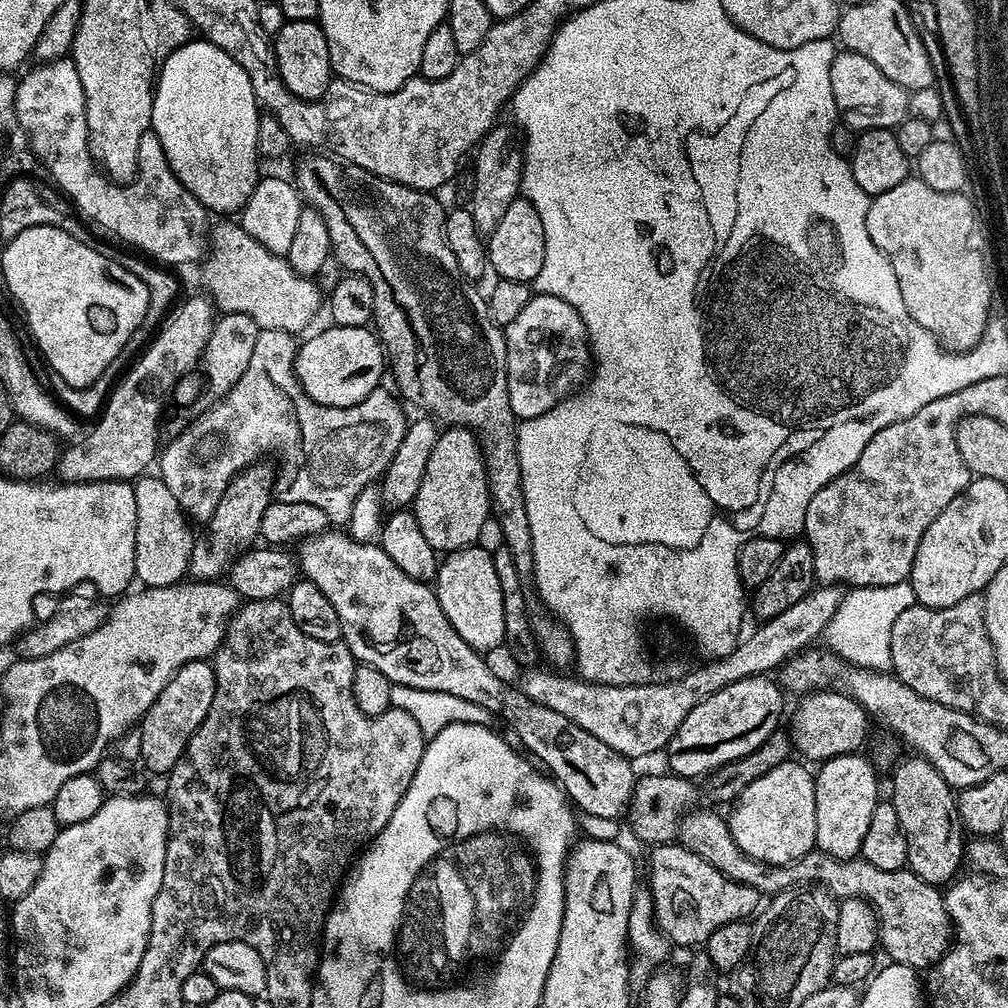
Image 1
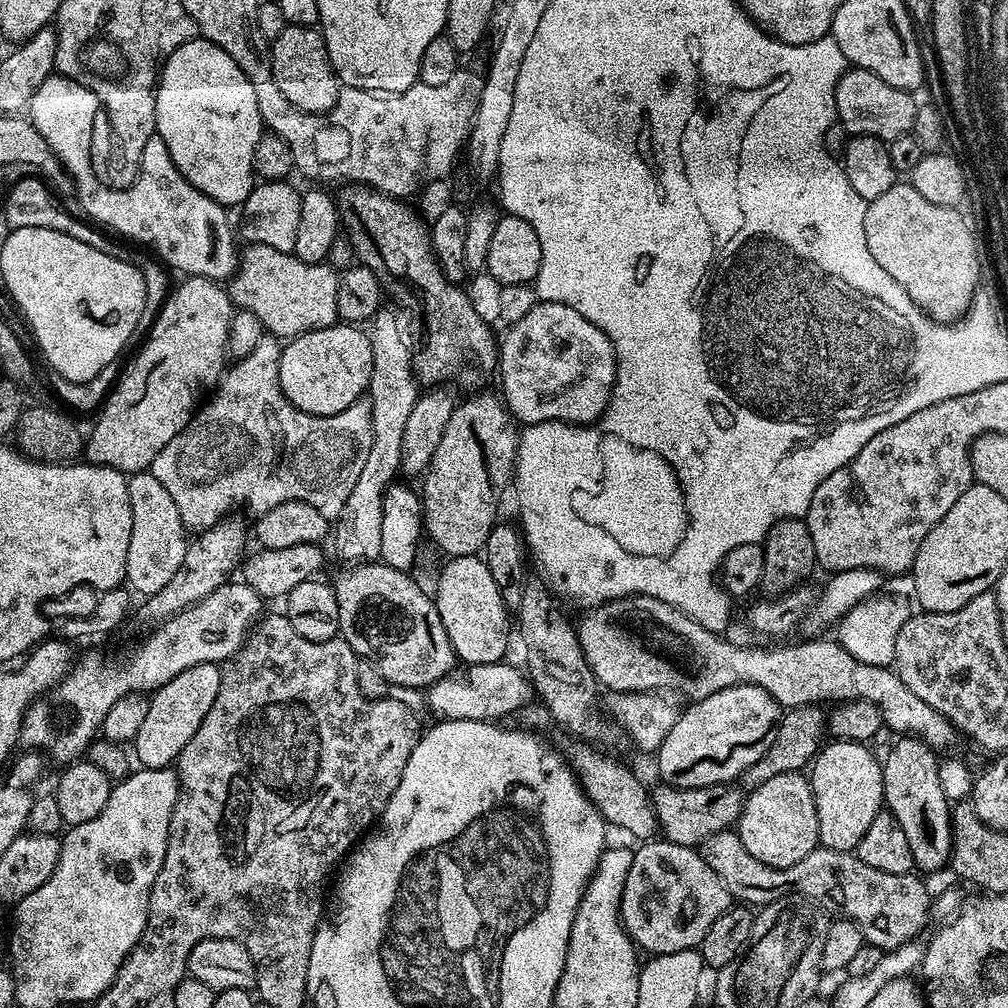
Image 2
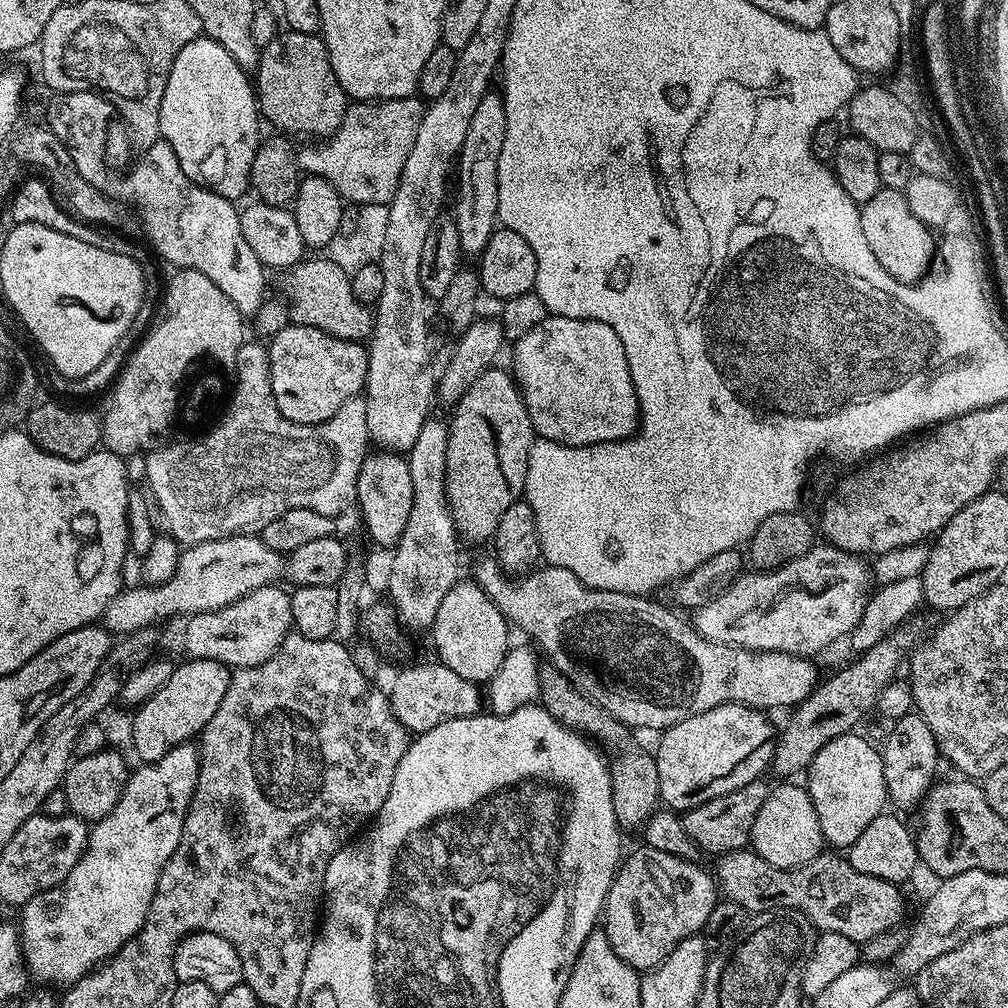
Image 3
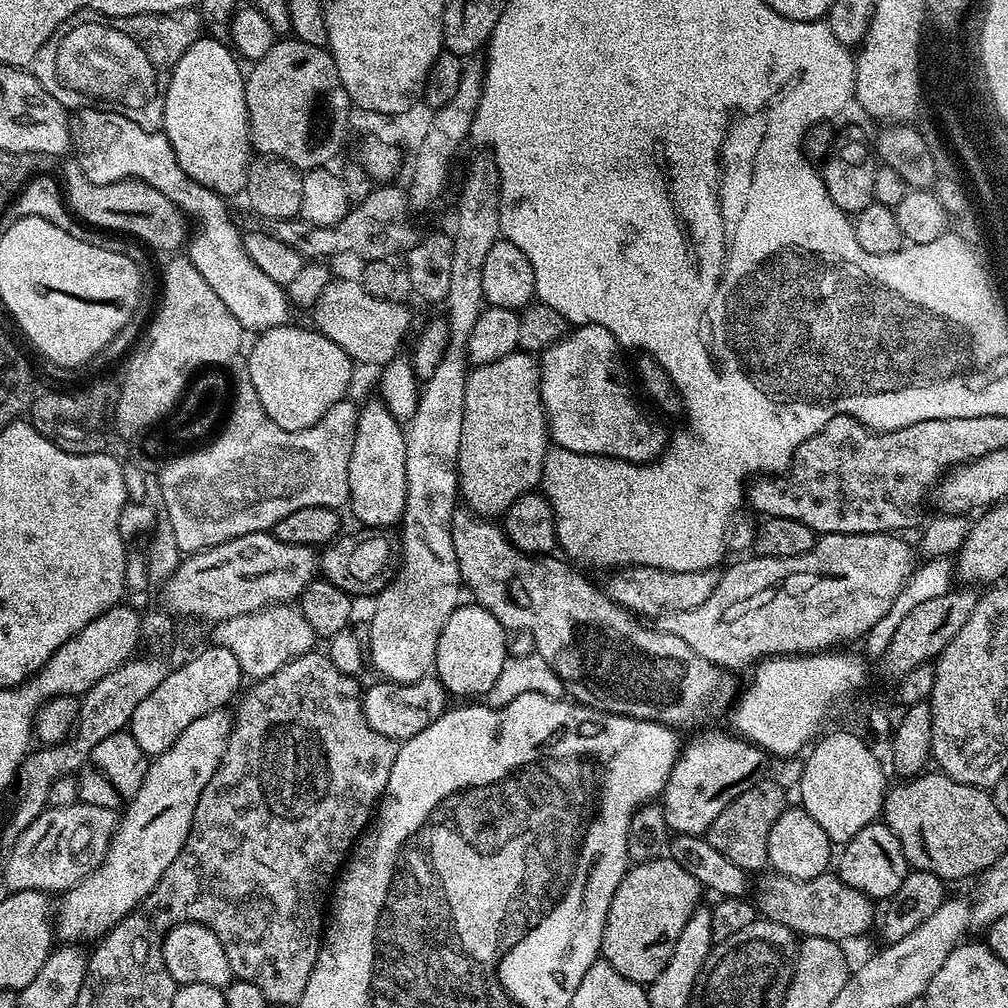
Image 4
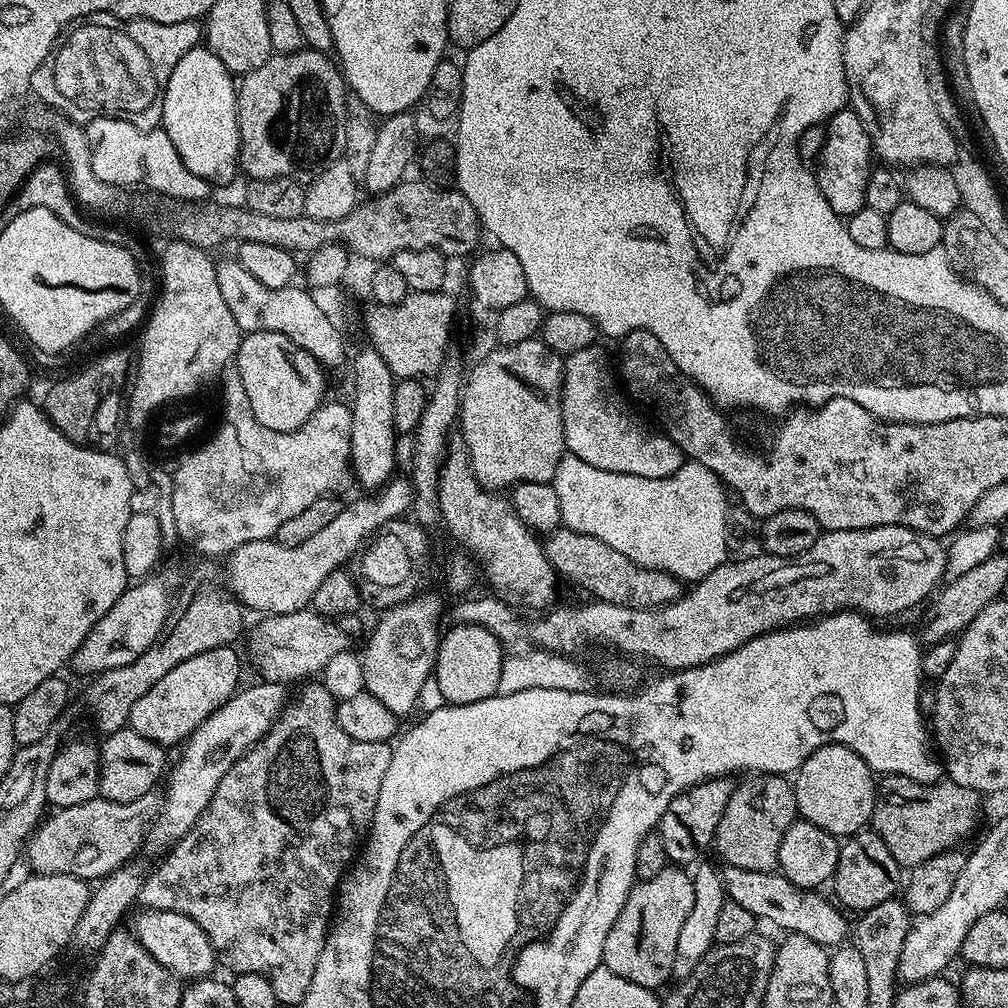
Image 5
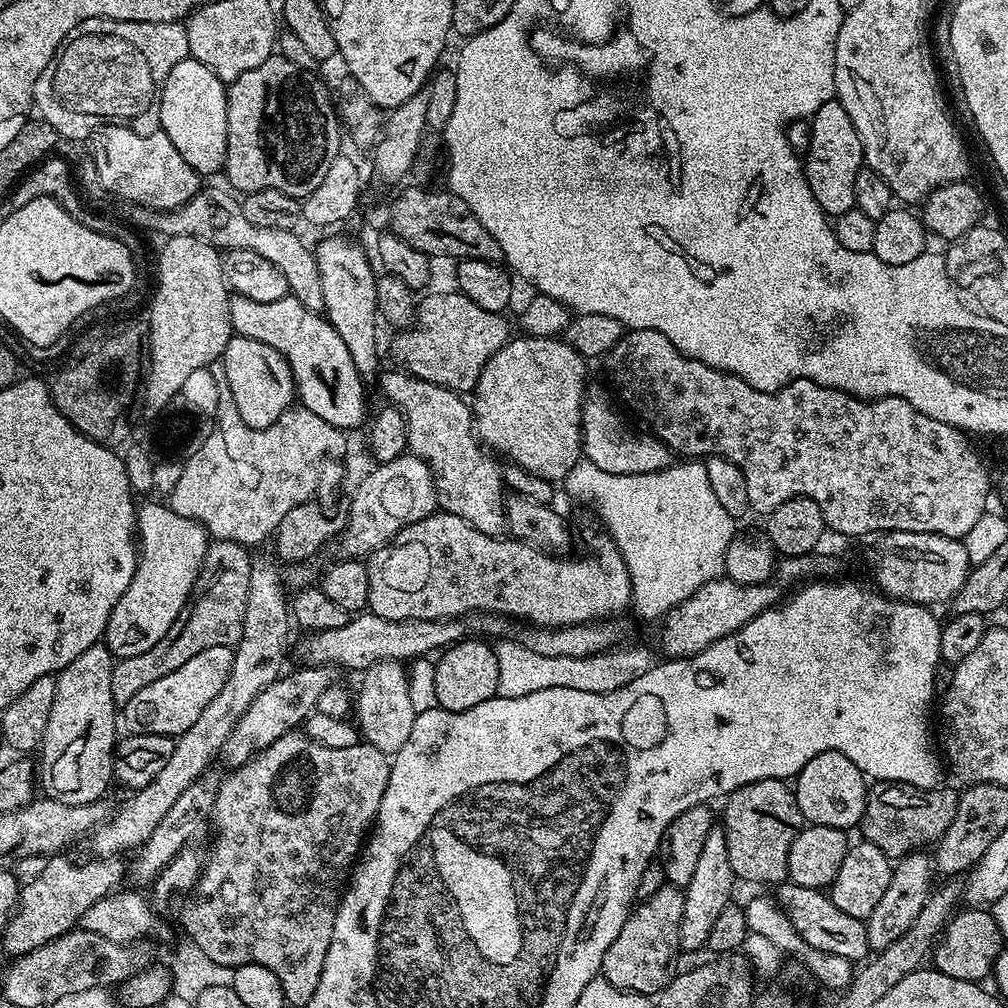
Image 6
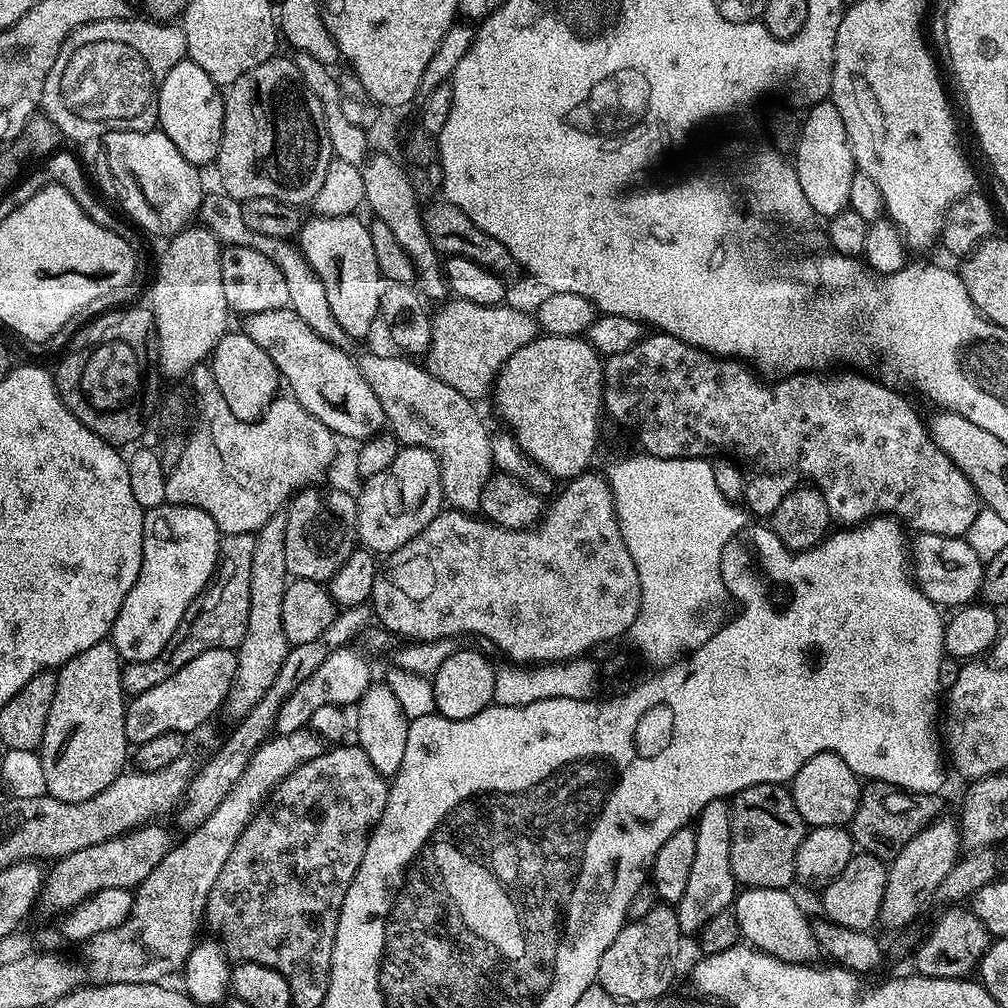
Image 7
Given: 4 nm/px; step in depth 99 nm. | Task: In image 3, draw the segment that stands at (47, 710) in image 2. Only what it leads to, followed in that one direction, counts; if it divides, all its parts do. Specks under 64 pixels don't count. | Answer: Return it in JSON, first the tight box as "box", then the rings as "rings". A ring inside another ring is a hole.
{"box":[184,584,293,669],"rings":[[[267,584],[234,602],[230,606],[222,606],[213,612],[203,612],[187,621],[188,629],[184,632],[184,648],[193,660],[217,660],[227,664],[229,669],[258,666],[269,660],[280,649],[282,642],[293,631],[292,597],[283,592],[276,584]]]}

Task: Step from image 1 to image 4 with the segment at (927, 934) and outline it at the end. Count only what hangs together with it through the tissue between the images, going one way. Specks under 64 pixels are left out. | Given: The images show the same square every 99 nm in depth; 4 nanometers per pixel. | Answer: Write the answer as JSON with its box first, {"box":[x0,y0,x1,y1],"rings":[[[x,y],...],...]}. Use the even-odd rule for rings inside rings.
{"box":[754,870,873,942],"rings":[[[768,870],[760,878],[754,884],[757,913],[765,920],[785,924],[801,937],[817,936],[845,942],[851,936],[862,935],[872,924],[873,901],[866,894],[854,890],[854,886],[846,886],[839,875],[825,874],[809,880],[795,880]]]}

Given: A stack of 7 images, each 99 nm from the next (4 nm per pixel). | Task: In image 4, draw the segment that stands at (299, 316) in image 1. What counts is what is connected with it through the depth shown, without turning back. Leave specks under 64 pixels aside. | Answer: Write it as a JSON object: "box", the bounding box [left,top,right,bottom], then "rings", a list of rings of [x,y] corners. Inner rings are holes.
{"box":[314,278,412,366],"rings":[[[332,278],[326,288],[322,290],[320,300],[315,304],[314,327],[323,336],[330,338],[330,342],[338,342],[338,346],[342,346],[342,350],[346,350],[348,357],[357,365],[377,364],[377,366],[383,366],[401,355],[400,347],[403,346],[404,339],[407,338],[408,331],[412,328],[411,310],[406,305],[399,304],[398,301],[399,299],[396,298],[386,300],[374,298],[374,294],[367,292],[359,280],[346,281]]]}

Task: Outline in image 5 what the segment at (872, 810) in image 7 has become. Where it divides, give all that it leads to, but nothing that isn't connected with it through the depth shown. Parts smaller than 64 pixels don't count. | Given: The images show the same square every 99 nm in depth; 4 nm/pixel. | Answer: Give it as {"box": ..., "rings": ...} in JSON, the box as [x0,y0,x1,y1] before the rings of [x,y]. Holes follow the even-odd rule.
{"box":[870,775,981,869],"rings":[[[885,775],[879,781],[876,790],[876,801],[870,821],[871,831],[876,832],[886,846],[890,846],[890,854],[894,854],[894,862],[898,862],[901,869],[917,868],[926,858],[934,858],[943,852],[953,851],[971,834],[980,820],[981,793],[970,790],[966,786],[958,786],[951,780],[944,778],[934,784],[914,782],[905,776]]]}

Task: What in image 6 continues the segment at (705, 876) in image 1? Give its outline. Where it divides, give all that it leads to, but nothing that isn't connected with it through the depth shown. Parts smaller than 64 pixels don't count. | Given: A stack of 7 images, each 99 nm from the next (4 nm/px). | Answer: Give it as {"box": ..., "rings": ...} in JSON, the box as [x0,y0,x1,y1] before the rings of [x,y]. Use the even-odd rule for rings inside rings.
{"box":[600,886,684,997],"rings":[[[665,886],[651,898],[639,901],[629,911],[618,938],[610,942],[610,950],[602,958],[600,971],[603,979],[627,992],[640,992],[655,997],[668,985],[674,975],[672,963],[681,951],[680,923],[684,909],[684,893],[675,886]]]}

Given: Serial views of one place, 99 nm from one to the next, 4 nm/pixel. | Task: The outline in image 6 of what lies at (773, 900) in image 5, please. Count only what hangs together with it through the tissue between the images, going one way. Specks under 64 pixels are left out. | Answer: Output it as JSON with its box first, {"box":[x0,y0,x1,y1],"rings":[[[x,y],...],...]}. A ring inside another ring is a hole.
{"box":[774,882,869,962],"rings":[[[785,882],[775,892],[774,899],[794,930],[798,930],[798,934],[802,934],[804,941],[814,946],[814,950],[826,950],[826,954],[838,954],[853,962],[863,961],[869,955],[864,921],[838,910],[827,891]]]}

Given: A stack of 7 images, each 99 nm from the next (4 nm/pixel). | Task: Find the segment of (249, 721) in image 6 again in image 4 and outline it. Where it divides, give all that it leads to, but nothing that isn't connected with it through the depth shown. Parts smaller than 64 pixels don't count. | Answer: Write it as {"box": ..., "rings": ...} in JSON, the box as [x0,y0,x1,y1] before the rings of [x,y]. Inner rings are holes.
{"box":[54,707,233,941],"rings":[[[227,707],[214,710],[210,714],[202,714],[202,718],[190,722],[190,726],[186,726],[186,730],[178,734],[178,742],[174,742],[170,750],[166,750],[149,763],[146,778],[142,786],[138,786],[138,794],[134,794],[134,798],[119,817],[116,833],[112,835],[112,841],[106,850],[106,858],[89,876],[79,880],[73,888],[59,897],[58,907],[54,912],[54,936],[57,941],[99,941],[122,917],[132,913],[148,897],[150,890],[154,890],[154,886],[158,886],[162,874],[166,874],[166,866],[170,866],[170,862],[178,858],[190,834],[198,798],[202,790],[206,790],[206,782],[214,778],[214,770],[218,770],[222,762],[228,735],[232,732],[233,719],[233,713]]]}

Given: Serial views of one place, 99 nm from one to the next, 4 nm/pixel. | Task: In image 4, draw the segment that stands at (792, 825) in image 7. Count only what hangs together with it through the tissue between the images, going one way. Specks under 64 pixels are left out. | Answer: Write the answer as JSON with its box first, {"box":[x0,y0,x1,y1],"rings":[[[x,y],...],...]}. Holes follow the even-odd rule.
{"box":[706,779,786,874],"rings":[[[757,779],[750,786],[750,790],[738,794],[738,798],[734,798],[734,802],[730,802],[730,806],[726,806],[726,810],[722,810],[718,818],[714,818],[706,833],[706,839],[710,846],[714,846],[714,850],[726,854],[730,862],[742,866],[749,874],[759,873],[769,867],[770,830],[774,830],[774,822],[778,822],[786,807],[783,786],[764,779]]]}

